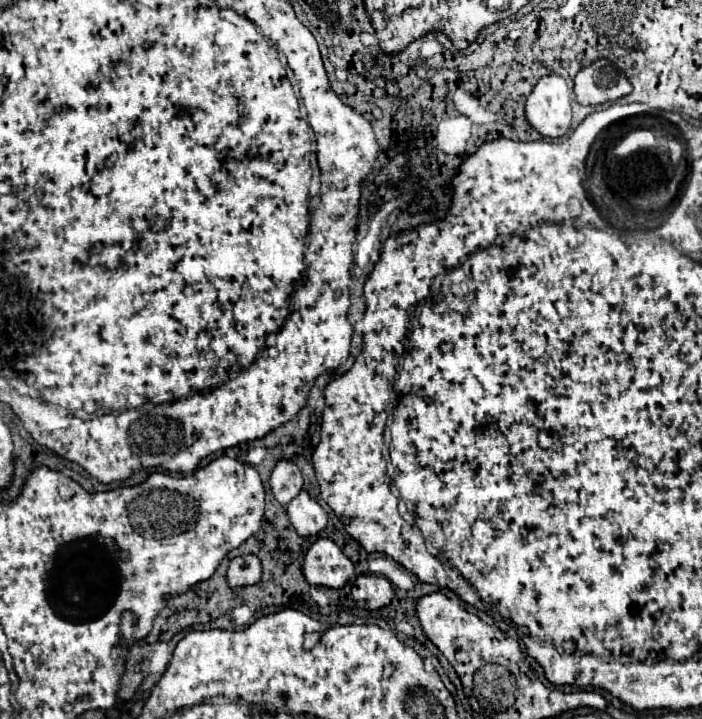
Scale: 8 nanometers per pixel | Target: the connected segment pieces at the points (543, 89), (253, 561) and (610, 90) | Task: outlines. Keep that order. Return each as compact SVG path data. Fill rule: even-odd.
M541 77L525 103L529 125L543 137L563 137L571 127L571 99L571 91L563 77Z
M255 555L235 557L227 571L227 581L231 587L255 585L261 579L261 561Z
M597 59L575 75L575 99L581 105L601 105L621 99L633 91L627 75L609 59Z

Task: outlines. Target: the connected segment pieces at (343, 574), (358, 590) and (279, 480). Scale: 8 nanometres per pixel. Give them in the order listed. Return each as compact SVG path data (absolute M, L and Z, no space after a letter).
M317 539L313 547L305 555L303 573L311 585L323 585L341 589L349 577L353 575L355 567L349 557L331 541L331 539Z
M359 575L351 587L351 595L361 609L381 609L391 603L395 589L381 575Z
M279 461L275 465L275 469L271 471L269 485L271 485L275 499L281 505L287 505L291 499L295 499L299 495L301 485L303 485L303 477L301 477L299 467L293 461Z

